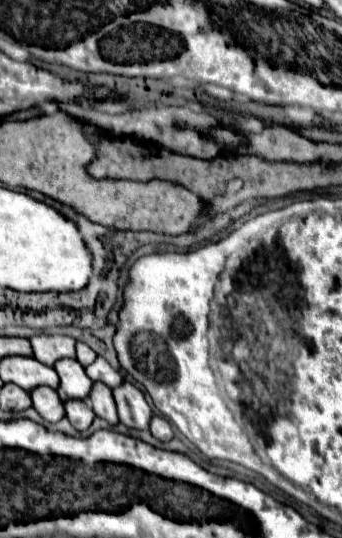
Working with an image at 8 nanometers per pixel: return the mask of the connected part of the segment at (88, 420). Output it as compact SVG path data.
M79 399L67 401L65 413L67 413L67 419L71 421L71 425L77 431L87 431L89 425L93 423L93 419L95 419L95 413L89 409L89 405L85 401L79 401Z

